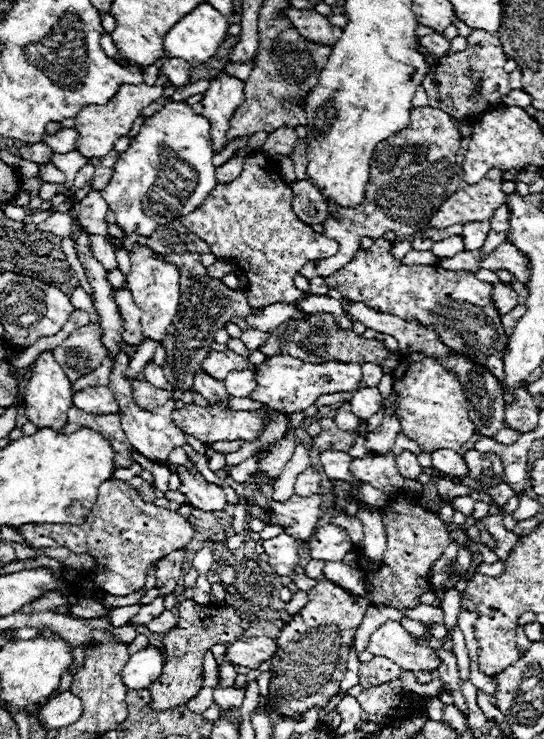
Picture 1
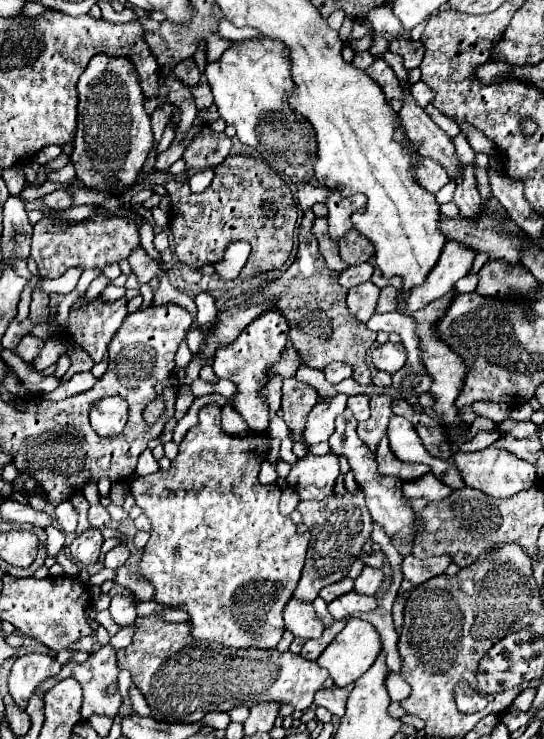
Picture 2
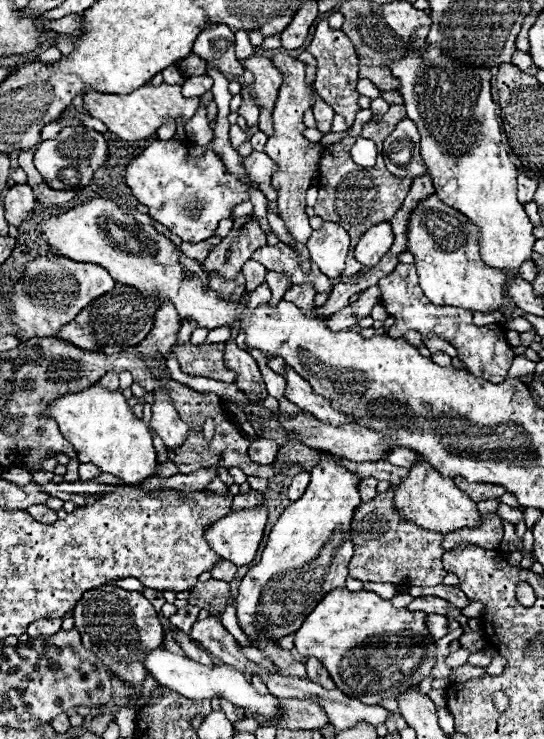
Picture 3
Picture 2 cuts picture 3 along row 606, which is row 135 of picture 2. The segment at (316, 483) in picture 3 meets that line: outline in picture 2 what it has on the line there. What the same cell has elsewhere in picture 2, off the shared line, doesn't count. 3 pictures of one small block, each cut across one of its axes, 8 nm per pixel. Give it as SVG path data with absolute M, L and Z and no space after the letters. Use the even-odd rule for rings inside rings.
M268 36L230 42L230 48L220 60L206 64L204 74L220 118L238 130L238 140L256 148L262 160L278 174L296 182L310 182L316 162L316 136L312 124L288 106L294 82L290 78L290 58L284 44Z

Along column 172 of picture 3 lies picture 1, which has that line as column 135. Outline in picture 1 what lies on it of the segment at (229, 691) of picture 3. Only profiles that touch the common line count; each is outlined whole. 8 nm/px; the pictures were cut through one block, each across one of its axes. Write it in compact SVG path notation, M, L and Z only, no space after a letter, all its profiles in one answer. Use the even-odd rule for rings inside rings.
M148 646L130 656L126 668L122 668L122 682L128 690L148 688L162 674L164 656L156 646Z

